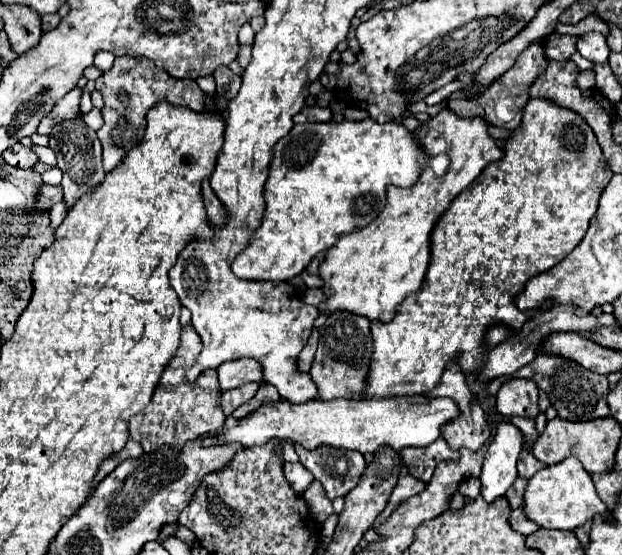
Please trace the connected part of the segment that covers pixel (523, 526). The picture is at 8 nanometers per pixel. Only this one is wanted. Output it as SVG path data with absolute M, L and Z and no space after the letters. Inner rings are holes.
M513 509L513 511L511 511L509 523L511 523L513 531L517 531L517 533L521 533L521 535L529 535L529 533L533 533L533 531L539 529L539 525L535 525L535 523L529 521L529 519L525 519L525 515L523 515L521 509Z

